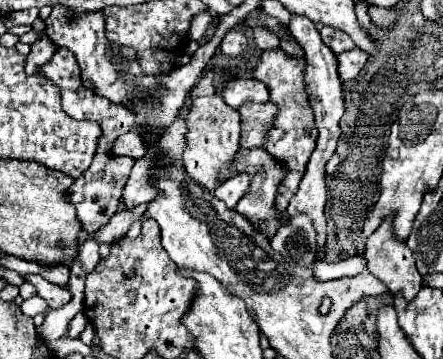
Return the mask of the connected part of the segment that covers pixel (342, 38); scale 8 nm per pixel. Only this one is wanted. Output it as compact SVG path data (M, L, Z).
M323 27L321 29L321 37L323 37L323 43L327 43L327 47L339 55L343 51L351 51L355 49L355 43L351 41L351 37L339 29L331 29L331 27Z

